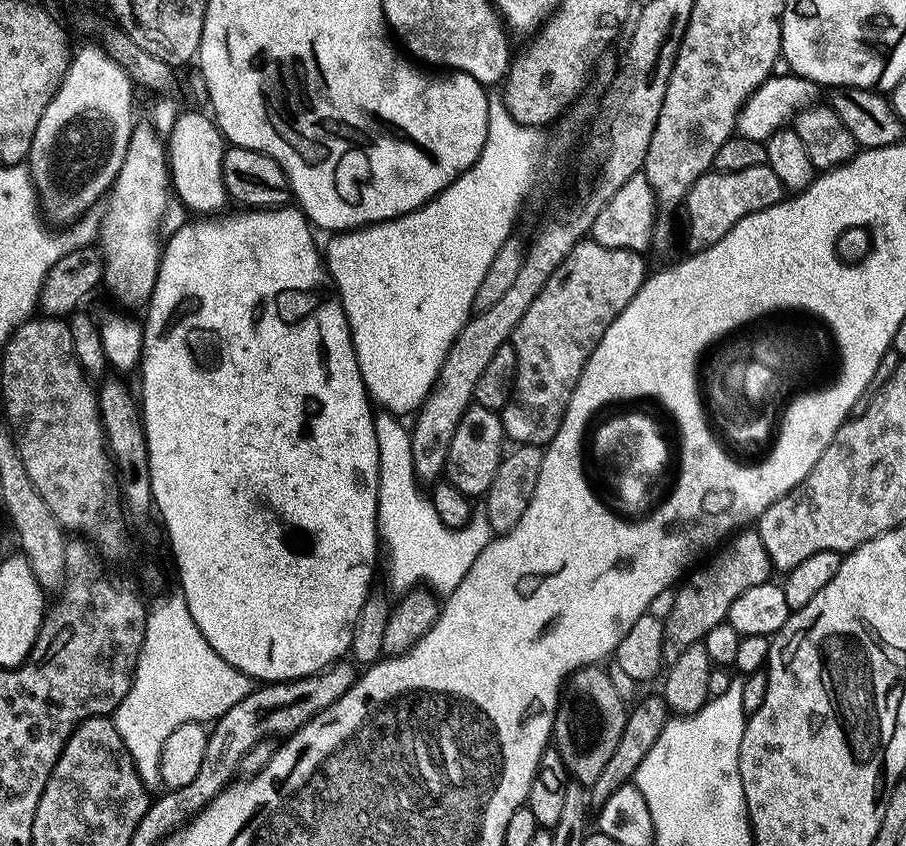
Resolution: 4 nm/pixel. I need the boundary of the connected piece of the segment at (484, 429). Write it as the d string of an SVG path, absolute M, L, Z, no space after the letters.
M473 403L465 410L453 441L450 442L448 460L444 466L447 483L454 485L462 495L469 498L483 497L490 490L490 482L494 482L494 474L498 474L500 457L506 452L504 444L506 437L500 412L491 412L486 410L486 406Z

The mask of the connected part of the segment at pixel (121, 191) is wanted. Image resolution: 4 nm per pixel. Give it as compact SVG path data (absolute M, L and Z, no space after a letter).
M137 123L132 129L130 146L126 150L126 158L122 162L122 170L112 184L110 195L107 197L108 209L100 220L100 235L98 247L104 257L103 287L120 305L128 310L136 310L139 306L147 305L158 278L160 257L162 255L162 221L170 201L172 178L168 175L168 153L161 133L153 128L151 123Z

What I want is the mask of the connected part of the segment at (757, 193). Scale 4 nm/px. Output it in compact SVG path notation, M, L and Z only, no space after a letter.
M768 163L750 166L750 170L737 172L717 172L709 170L689 186L682 203L683 211L688 211L688 252L695 254L704 248L714 246L718 238L725 236L742 218L758 210L766 210L785 199L786 190L778 182L778 174Z

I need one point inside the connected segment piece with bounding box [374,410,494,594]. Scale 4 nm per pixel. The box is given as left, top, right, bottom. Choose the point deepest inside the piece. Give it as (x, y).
(422, 551)

